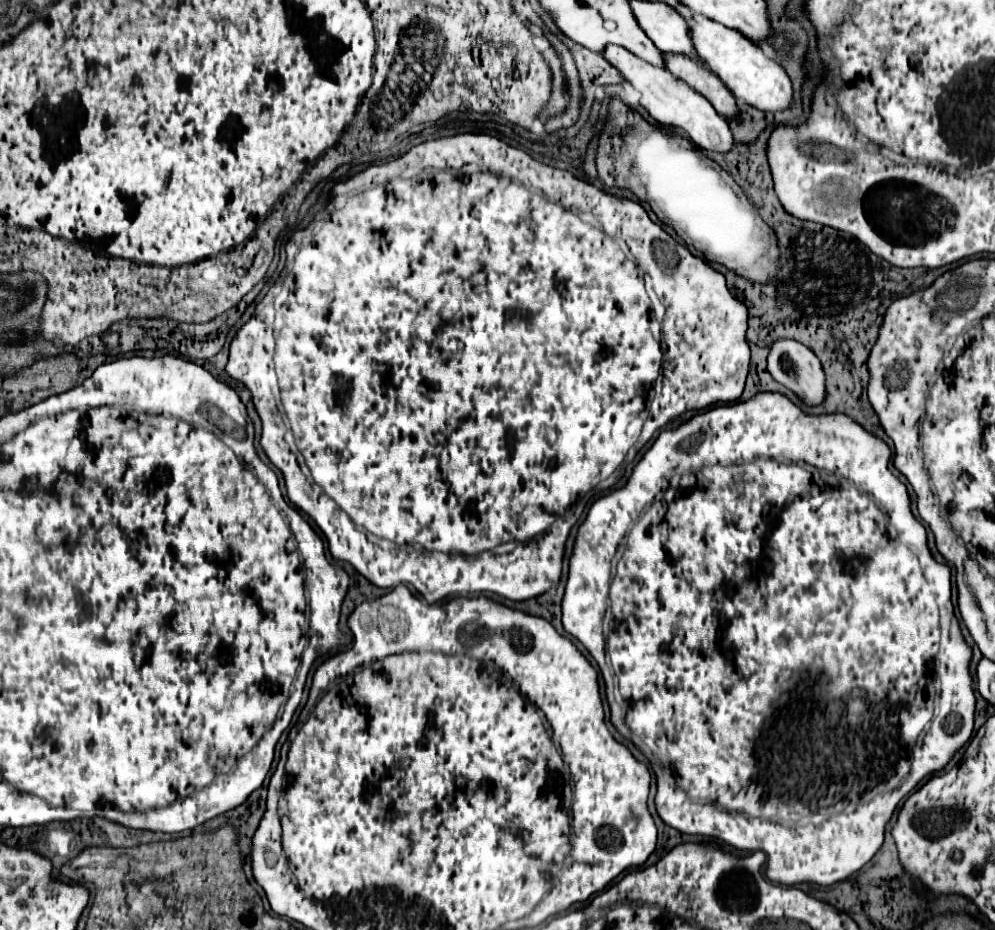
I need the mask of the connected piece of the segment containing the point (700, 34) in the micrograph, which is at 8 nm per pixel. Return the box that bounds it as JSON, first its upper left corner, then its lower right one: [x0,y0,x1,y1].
[688,15,792,111]

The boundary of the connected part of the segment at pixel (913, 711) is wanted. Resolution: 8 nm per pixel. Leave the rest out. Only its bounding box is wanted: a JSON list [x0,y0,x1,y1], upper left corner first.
[562,391,976,885]

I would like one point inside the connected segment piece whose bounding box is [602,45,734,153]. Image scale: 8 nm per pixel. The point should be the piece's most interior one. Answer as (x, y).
(670, 101)

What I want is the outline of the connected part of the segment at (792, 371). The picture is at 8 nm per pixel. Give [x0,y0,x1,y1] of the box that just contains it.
[768,339,826,405]

